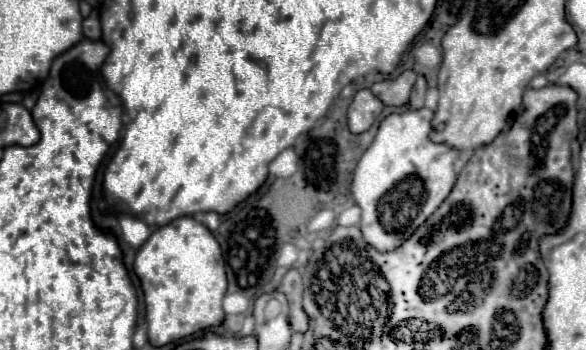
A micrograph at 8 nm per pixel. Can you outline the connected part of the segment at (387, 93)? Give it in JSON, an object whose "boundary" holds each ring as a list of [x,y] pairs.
{"boundary":[[[405,70],[397,80],[373,84],[371,92],[377,94],[377,98],[385,106],[405,106],[409,102],[409,94],[411,94],[411,88],[415,84],[415,78],[417,78],[415,72]]]}

